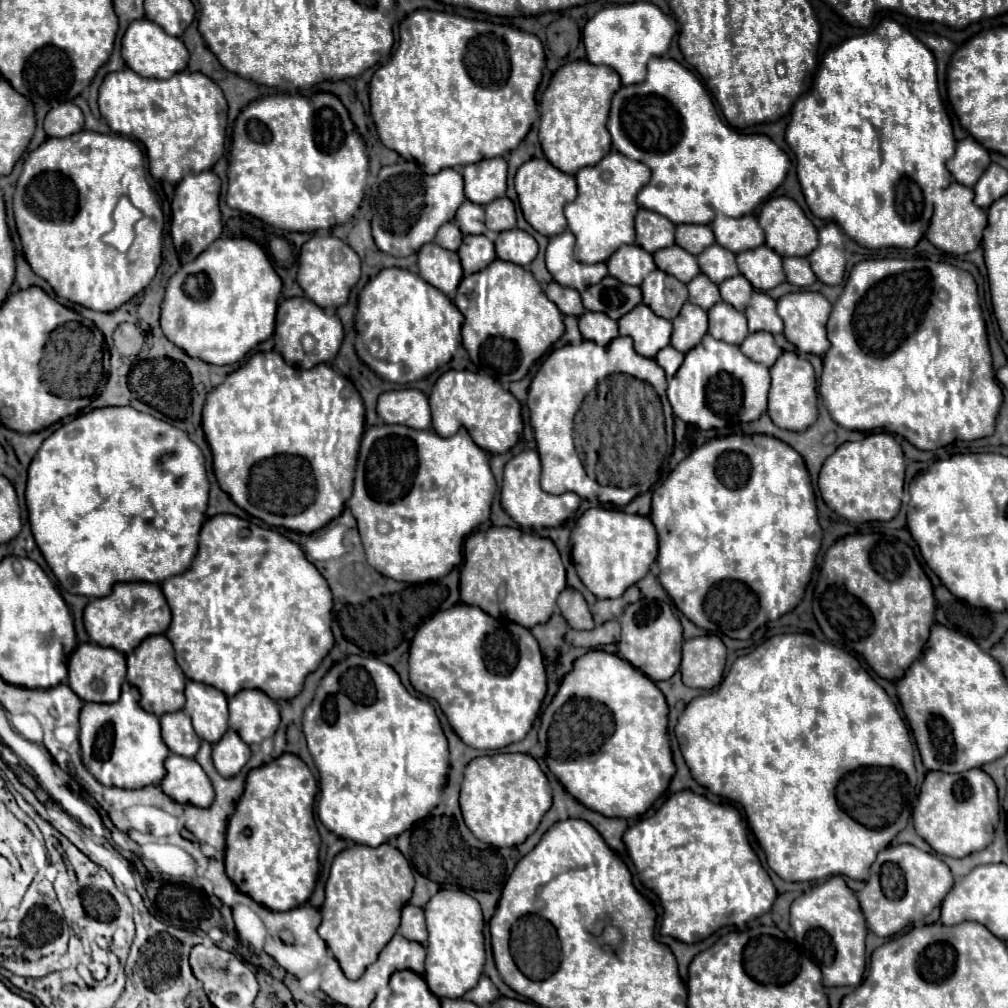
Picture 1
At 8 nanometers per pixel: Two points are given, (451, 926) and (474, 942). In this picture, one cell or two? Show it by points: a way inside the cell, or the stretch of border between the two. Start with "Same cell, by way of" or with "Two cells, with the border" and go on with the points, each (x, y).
Same cell, by way of (471, 943)

